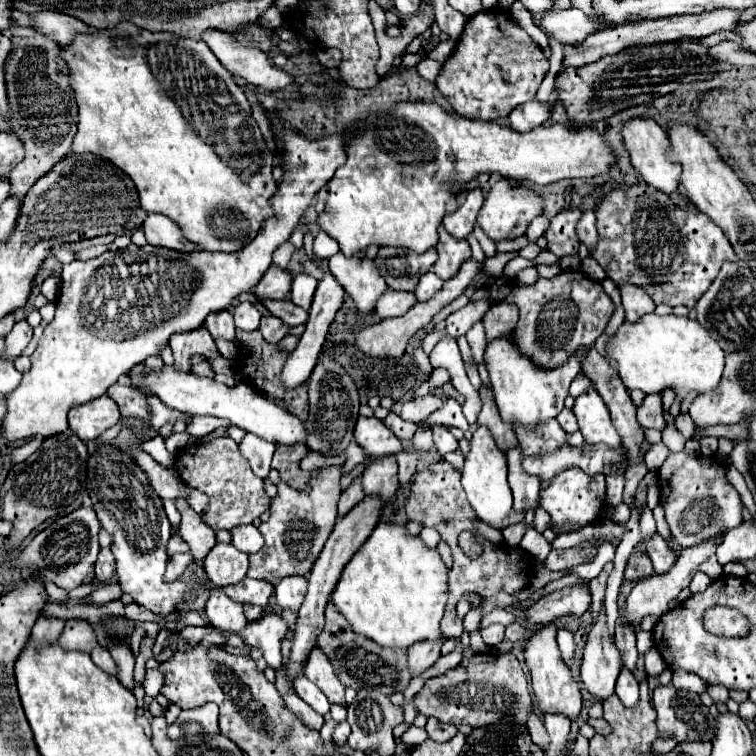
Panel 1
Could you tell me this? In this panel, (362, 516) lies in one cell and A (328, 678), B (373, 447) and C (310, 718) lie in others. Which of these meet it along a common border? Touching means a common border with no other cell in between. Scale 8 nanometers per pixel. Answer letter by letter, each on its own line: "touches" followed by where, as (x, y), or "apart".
A: touches (308, 656)
B: apart
C: touches (286, 672)

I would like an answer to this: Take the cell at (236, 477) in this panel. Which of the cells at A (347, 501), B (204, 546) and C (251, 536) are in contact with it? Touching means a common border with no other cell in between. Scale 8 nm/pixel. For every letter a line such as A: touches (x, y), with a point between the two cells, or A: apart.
A: apart
B: touches (206, 524)
C: touches (241, 524)

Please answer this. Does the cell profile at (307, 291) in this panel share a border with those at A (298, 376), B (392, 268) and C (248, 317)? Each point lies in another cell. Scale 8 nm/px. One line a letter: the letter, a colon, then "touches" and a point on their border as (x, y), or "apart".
A: touches (313, 295)
B: apart
C: apart

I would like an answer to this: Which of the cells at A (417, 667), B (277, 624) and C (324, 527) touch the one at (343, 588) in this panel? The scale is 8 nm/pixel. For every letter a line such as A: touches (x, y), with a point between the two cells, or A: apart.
A: touches (425, 640)
B: apart
C: apart

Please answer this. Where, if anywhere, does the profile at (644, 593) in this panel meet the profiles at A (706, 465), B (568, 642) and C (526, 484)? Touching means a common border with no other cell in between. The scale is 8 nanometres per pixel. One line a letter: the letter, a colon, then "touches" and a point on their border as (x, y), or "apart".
A: touches (704, 540)
B: apart
C: apart

